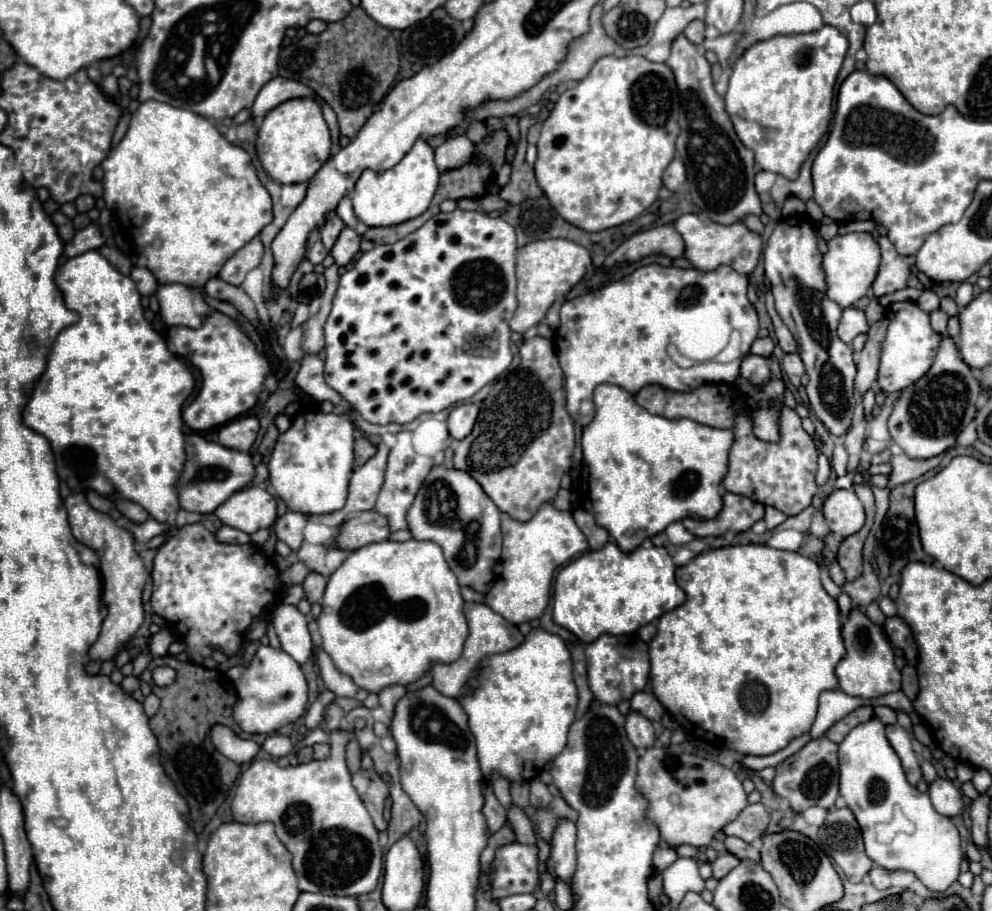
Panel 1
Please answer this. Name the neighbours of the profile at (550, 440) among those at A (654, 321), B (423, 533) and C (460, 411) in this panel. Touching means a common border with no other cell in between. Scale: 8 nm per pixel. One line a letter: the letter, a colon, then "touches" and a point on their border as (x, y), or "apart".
A: touches (564, 381)
B: touches (481, 487)
C: touches (473, 424)

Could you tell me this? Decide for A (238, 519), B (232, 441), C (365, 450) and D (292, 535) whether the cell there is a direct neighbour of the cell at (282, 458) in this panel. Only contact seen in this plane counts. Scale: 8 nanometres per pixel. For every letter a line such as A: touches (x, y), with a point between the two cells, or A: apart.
A: touches (273, 493)
B: apart
C: touches (353, 452)
D: touches (297, 511)

